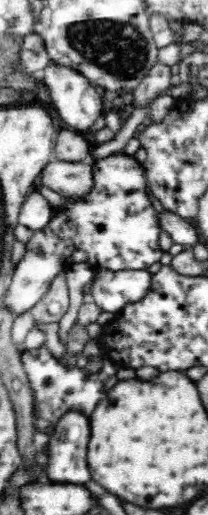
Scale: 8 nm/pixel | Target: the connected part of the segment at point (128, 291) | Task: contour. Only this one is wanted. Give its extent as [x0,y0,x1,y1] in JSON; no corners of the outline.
[89,269,152,313]

